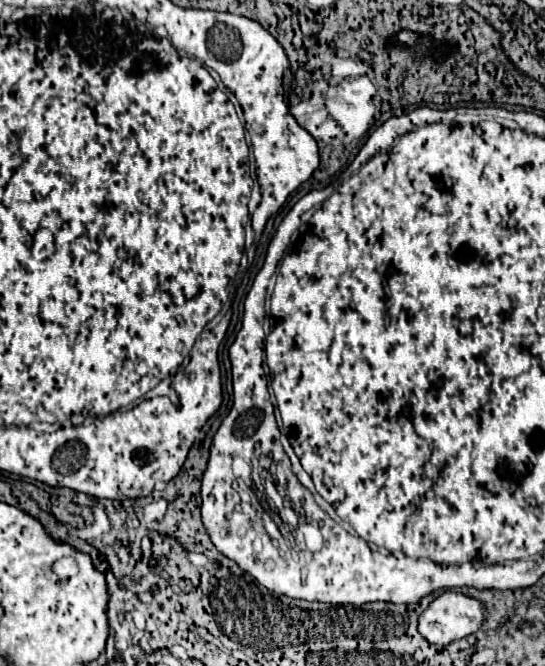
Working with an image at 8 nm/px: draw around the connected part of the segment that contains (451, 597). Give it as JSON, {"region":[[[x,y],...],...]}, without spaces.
{"region":[[[445,592],[419,616],[419,632],[431,644],[445,646],[453,640],[473,634],[481,622],[483,608],[475,598]]]}

